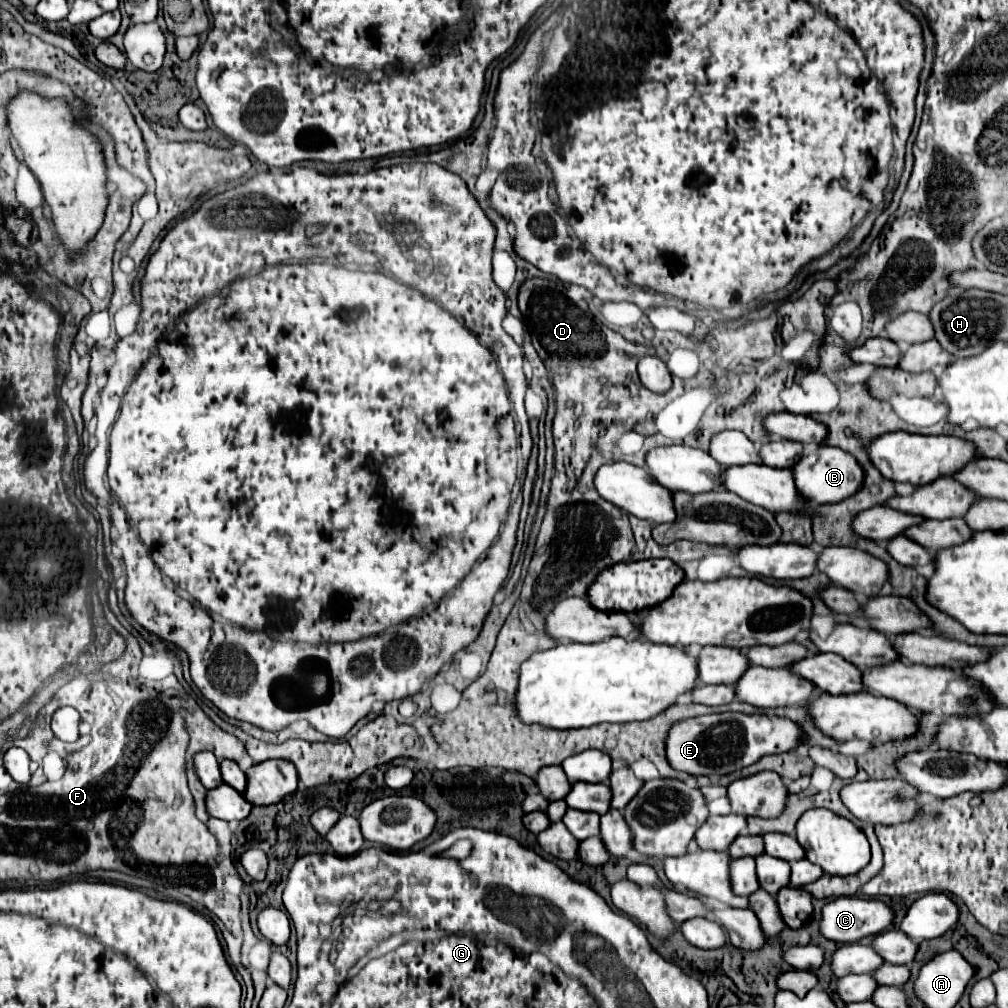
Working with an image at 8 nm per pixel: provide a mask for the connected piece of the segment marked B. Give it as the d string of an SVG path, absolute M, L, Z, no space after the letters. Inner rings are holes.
M821 445L813 453L801 455L799 461L791 467L791 473L801 499L813 501L813 503L843 501L849 495L853 495L863 483L863 471L857 465L857 461L849 453L841 451L839 447L829 447L829 445Z

